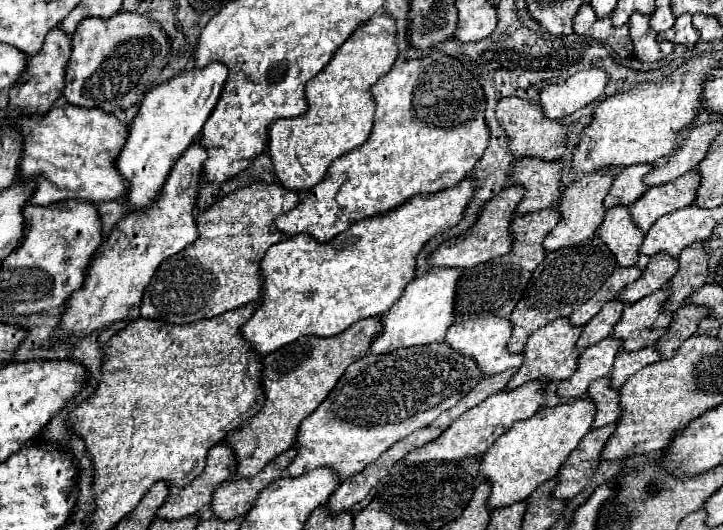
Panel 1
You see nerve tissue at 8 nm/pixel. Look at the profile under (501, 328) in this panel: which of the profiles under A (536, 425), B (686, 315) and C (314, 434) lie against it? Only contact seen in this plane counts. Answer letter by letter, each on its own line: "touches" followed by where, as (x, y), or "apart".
A: apart
B: apart
C: touches (465, 356)

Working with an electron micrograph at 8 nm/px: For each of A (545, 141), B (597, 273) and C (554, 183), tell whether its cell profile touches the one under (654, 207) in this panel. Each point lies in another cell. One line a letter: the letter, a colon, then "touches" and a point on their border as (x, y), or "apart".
A: apart
B: apart
C: apart

